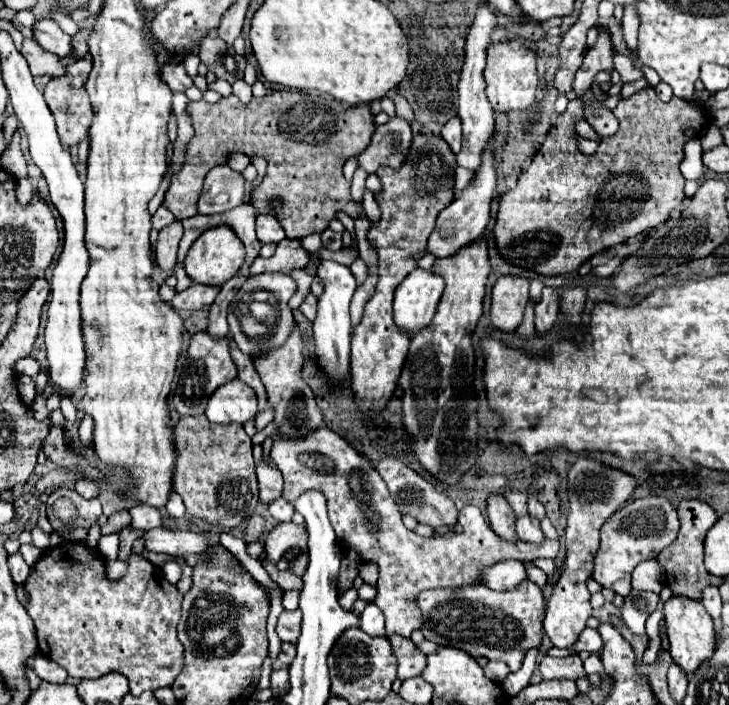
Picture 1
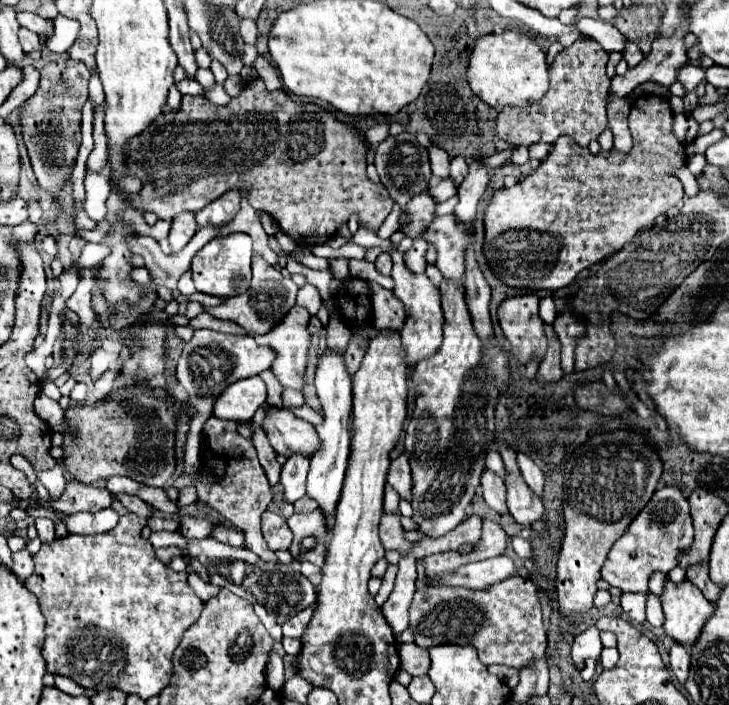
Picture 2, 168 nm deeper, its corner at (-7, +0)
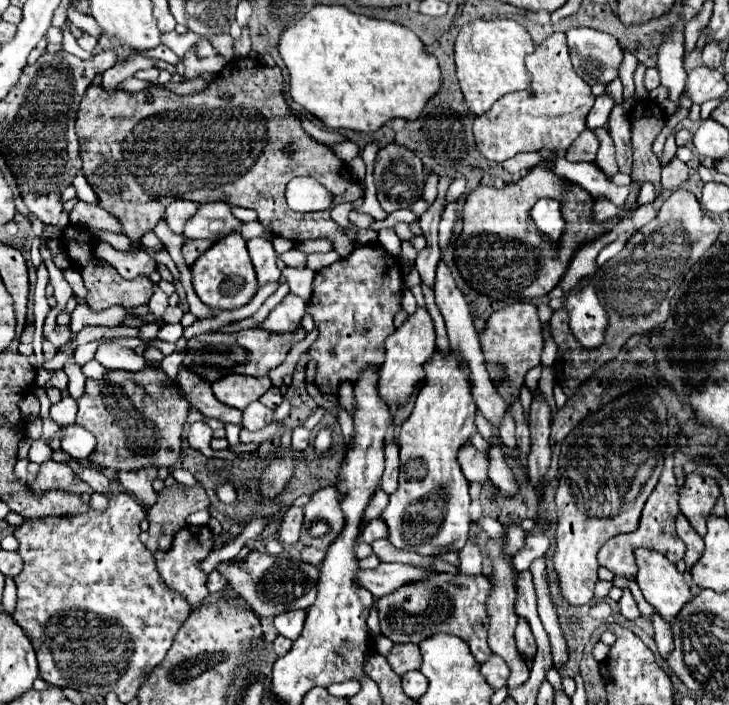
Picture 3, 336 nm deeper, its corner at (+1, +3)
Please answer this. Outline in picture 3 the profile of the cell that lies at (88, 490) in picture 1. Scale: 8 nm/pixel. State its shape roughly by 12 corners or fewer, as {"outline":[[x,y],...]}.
{"outline":[[156,468],[118,472],[118,484],[146,508],[158,500]]}

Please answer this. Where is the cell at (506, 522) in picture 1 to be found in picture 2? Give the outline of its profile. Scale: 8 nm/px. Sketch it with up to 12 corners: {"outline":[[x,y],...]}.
{"outline":[[484,469],[482,497],[498,513],[506,513],[506,487],[500,475]]}

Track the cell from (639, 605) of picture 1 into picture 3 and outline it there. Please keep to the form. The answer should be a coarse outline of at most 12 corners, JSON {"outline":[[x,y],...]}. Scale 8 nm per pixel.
{"outline":[[624,588],[620,602],[620,614],[628,620],[640,616],[632,592]]}

